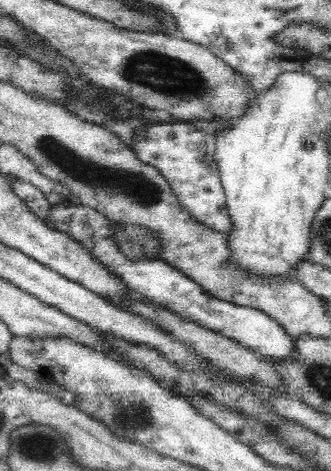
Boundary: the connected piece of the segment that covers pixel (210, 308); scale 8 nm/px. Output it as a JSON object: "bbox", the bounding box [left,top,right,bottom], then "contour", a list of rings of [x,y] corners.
{"bbox":[49,204,294,363],"contour":[[[82,204],[54,205],[49,213],[49,222],[55,230],[62,231],[74,241],[80,242],[105,269],[117,276],[129,291],[144,297],[155,306],[166,308],[183,320],[219,332],[223,337],[234,340],[261,357],[274,359],[277,363],[294,355],[293,338],[272,317],[262,311],[210,296],[192,278],[185,276],[178,268],[168,265],[162,259],[128,259],[114,241],[110,221],[95,209]]]}

